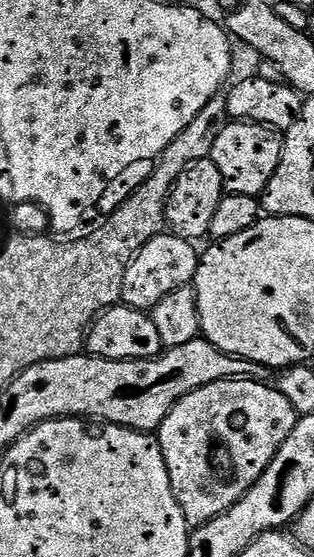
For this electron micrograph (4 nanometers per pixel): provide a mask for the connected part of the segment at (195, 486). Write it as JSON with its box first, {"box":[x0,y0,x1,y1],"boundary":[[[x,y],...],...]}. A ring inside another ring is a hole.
{"box":[158,379,297,525],"boundary":[[[254,379],[214,381],[202,389],[194,389],[170,409],[158,432],[162,457],[170,473],[174,497],[189,525],[209,523],[230,509],[262,477],[278,449],[290,437],[297,421],[294,405],[282,397],[275,386]]]}

